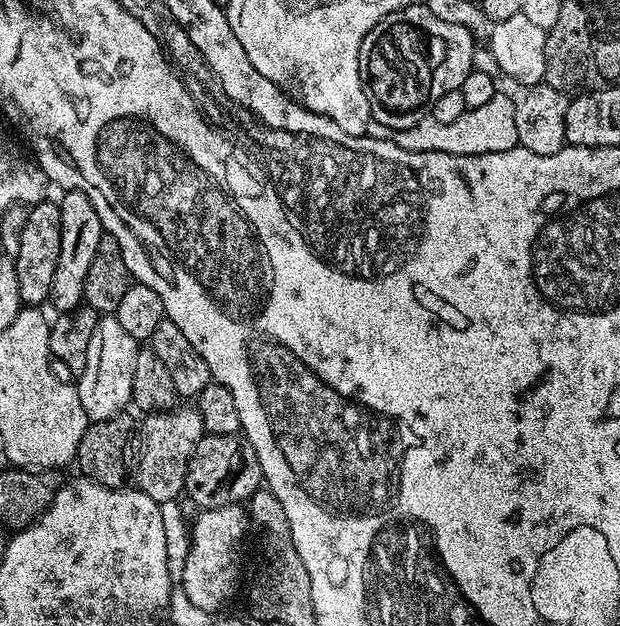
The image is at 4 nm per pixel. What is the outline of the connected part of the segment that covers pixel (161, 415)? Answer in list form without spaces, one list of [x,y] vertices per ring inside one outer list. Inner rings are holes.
[[[177,406],[167,412],[153,412],[145,415],[142,420],[142,443],[138,448],[138,463],[134,468],[134,480],[138,485],[139,491],[144,492],[154,502],[161,506],[167,506],[171,500],[176,500],[184,492],[184,483],[186,482],[186,470],[190,458],[194,454],[194,446],[206,435],[202,426],[202,414],[195,406]]]

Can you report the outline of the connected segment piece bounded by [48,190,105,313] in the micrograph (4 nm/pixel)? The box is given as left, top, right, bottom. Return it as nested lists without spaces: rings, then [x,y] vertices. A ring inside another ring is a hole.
[[[68,190],[61,196],[64,197],[59,197],[58,203],[62,214],[62,250],[58,250],[58,266],[54,269],[54,283],[51,284],[48,295],[48,300],[56,307],[57,313],[81,307],[90,262],[94,262],[94,254],[98,254],[98,242],[105,235],[98,210],[94,210],[94,202],[90,202],[86,194]]]

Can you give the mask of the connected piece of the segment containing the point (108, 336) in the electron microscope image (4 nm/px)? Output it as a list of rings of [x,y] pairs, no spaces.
[[[108,314],[97,319],[94,335],[90,337],[90,350],[86,350],[86,370],[82,370],[82,374],[75,381],[76,393],[89,421],[121,415],[127,409],[124,407],[129,407],[137,351],[137,340],[122,330],[115,315]]]

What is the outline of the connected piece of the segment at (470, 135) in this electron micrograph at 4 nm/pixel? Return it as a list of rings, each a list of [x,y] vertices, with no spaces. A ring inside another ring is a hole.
[[[498,94],[482,106],[468,108],[454,122],[438,122],[425,118],[419,124],[409,128],[391,128],[372,122],[368,125],[367,135],[376,140],[392,140],[402,150],[415,152],[441,152],[451,156],[473,156],[474,154],[498,154],[518,145],[518,126],[514,123],[516,100],[513,97]]]

